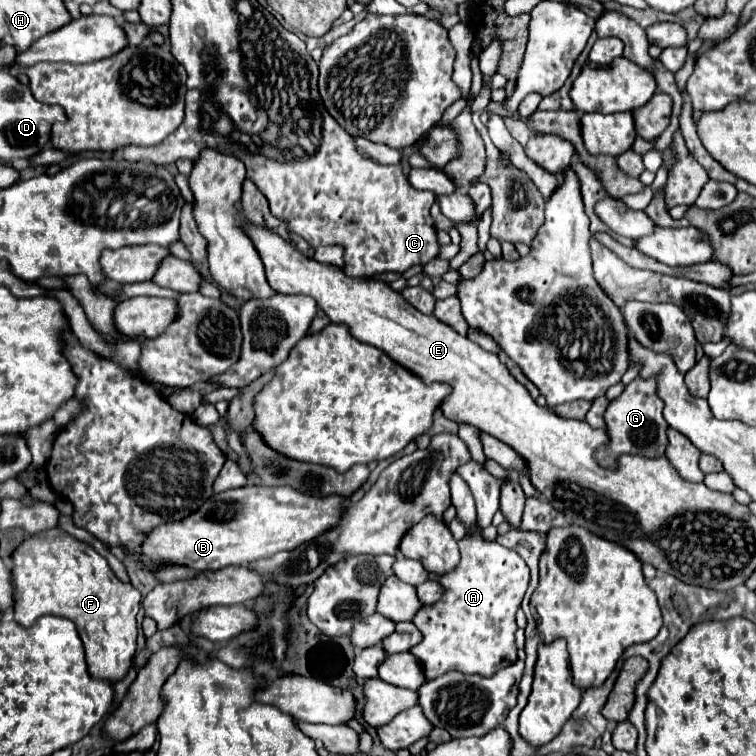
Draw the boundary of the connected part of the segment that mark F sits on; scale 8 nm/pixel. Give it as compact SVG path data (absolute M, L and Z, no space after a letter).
M53 528L45 530L39 536L25 540L13 552L13 582L15 582L15 622L29 628L41 616L61 616L75 624L83 648L87 670L93 678L109 680L111 684L123 680L131 668L131 658L137 650L137 624L135 616L139 612L141 594L131 586L123 584L113 570L109 568L107 560L93 550L93 546L75 540L67 532Z

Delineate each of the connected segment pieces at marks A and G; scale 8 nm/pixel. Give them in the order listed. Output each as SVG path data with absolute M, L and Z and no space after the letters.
M477 528L477 534L465 536L459 542L459 550L461 550L461 562L455 568L455 572L449 572L439 578L439 584L443 586L441 600L437 600L431 606L421 606L413 616L413 624L423 634L423 640L409 652L417 656L417 660L421 662L427 680L445 674L449 668L461 670L463 674L493 676L497 670L515 664L517 660L515 612L521 606L523 594L529 584L527 564L521 560L521 556L517 556L517 552L509 552L507 548L501 548L497 542L485 542L481 538L481 528Z
M635 378L631 384L627 384L623 394L609 404L605 412L605 424L609 442L595 450L595 460L599 466L613 470L617 468L617 458L623 454L645 456L645 458L659 458L665 454L669 424L663 418L663 404L661 398L655 394L653 380Z

